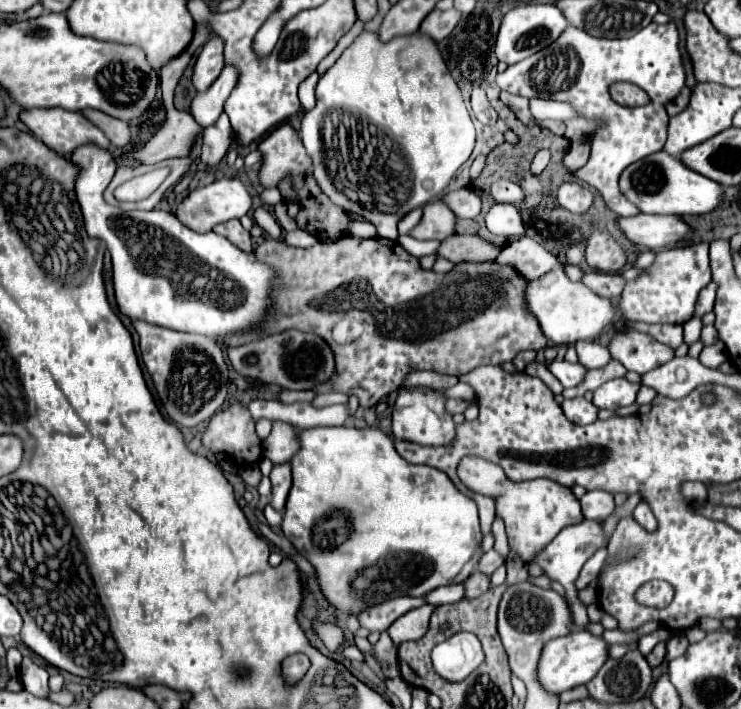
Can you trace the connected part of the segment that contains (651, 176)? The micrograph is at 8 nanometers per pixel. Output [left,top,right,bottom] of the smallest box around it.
[619,151,723,215]

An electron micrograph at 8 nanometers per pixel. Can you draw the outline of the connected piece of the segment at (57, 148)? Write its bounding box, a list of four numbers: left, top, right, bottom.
[21,107,111,157]

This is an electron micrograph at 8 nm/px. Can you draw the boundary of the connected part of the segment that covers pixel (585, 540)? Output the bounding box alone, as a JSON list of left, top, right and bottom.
[531,521,603,589]

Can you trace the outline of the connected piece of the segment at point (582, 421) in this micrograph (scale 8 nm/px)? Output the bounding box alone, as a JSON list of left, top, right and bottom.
[561,397,599,425]

